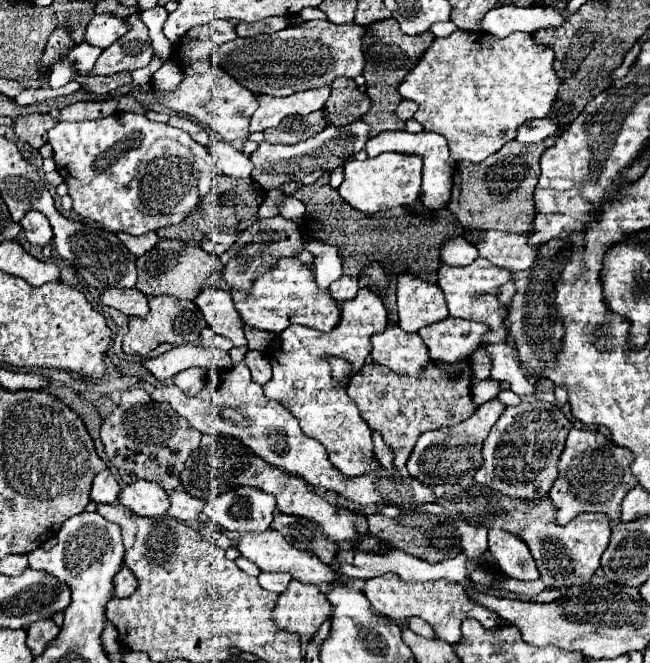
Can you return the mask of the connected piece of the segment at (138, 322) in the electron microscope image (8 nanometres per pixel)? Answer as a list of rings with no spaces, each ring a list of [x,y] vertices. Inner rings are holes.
[[[154,296],[148,300],[148,306],[150,306],[150,314],[146,318],[136,316],[130,320],[130,330],[122,340],[122,350],[126,354],[148,356],[154,348],[158,348],[164,342],[194,344],[198,340],[200,332],[206,328],[204,314],[190,300],[176,300],[172,296]]]

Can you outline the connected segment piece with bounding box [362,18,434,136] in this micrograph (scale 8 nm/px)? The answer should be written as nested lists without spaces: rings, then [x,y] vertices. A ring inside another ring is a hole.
[[[394,18],[378,20],[366,28],[364,38],[362,38],[362,52],[366,58],[366,64],[364,64],[364,78],[366,78],[366,86],[368,86],[366,94],[370,96],[372,106],[362,116],[362,120],[370,126],[370,136],[378,136],[384,130],[402,130],[404,128],[404,122],[394,116],[394,110],[400,104],[400,94],[396,92],[396,88],[402,82],[404,74],[410,72],[410,68],[414,68],[414,64],[420,60],[420,56],[432,44],[432,40],[434,40],[432,32],[424,32],[418,36],[402,34],[402,30],[400,30],[398,22],[394,22]]]

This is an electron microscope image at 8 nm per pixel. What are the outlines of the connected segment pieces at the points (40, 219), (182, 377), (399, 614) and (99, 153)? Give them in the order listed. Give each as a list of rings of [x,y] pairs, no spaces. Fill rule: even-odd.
[[[28,212],[22,220],[20,220],[24,232],[26,232],[26,240],[34,246],[46,246],[52,240],[52,228],[48,224],[48,218],[40,212]]]
[[[188,368],[180,374],[176,374],[172,380],[186,396],[196,396],[202,390],[202,386],[206,384],[206,374],[207,371],[204,368]]]
[[[384,574],[380,578],[366,580],[366,598],[372,604],[372,610],[380,616],[386,616],[390,620],[400,620],[400,618],[412,618],[420,616],[426,620],[438,634],[440,640],[450,642],[452,646],[462,642],[462,632],[460,624],[466,618],[476,618],[484,628],[498,628],[504,626],[506,622],[498,618],[494,612],[488,608],[480,606],[474,600],[474,594],[480,592],[470,584],[460,584],[460,582],[450,582],[450,580],[436,580],[436,582],[404,582],[396,574]]]
[[[114,112],[100,120],[58,122],[48,132],[48,142],[54,148],[56,170],[68,184],[68,194],[74,200],[74,212],[100,222],[110,232],[140,236],[182,222],[198,208],[200,200],[210,192],[212,178],[218,174],[214,158],[208,154],[206,146],[196,144],[188,132],[152,122],[144,114]]]

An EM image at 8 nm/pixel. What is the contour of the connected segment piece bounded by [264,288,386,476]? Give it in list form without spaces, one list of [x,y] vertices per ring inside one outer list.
[[[366,288],[358,290],[354,300],[342,304],[342,320],[334,330],[316,332],[306,326],[288,326],[280,334],[280,350],[266,352],[274,376],[264,384],[264,394],[290,410],[298,418],[302,432],[318,440],[326,448],[328,460],[346,476],[368,474],[378,470],[380,464],[372,450],[370,428],[362,420],[356,404],[348,398],[346,388],[336,386],[332,380],[326,356],[332,354],[354,366],[364,366],[370,354],[370,336],[382,330],[386,330],[386,308],[382,300]]]

